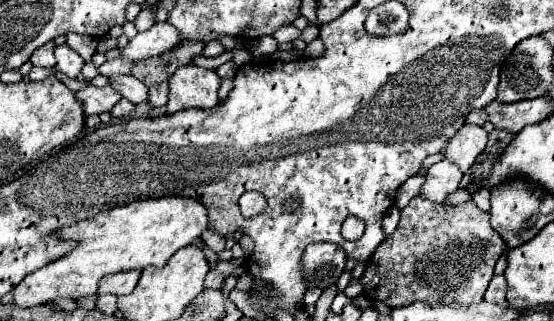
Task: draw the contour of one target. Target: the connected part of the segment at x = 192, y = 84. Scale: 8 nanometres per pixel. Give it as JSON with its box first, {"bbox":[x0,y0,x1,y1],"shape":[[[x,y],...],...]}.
{"bbox":[166,66,220,114],"shape":[[[182,66],[170,76],[170,94],[166,110],[176,114],[180,110],[202,108],[210,110],[218,104],[220,76],[216,70],[206,70],[200,66]]]}

